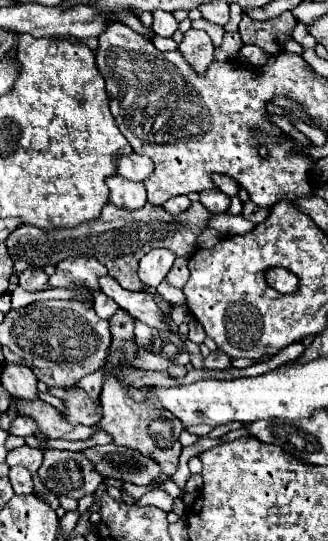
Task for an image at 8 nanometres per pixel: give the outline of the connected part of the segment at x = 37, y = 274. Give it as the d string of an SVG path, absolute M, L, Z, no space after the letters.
M28 269L28 273L18 275L20 287L26 291L42 291L48 287L48 275L40 269Z

